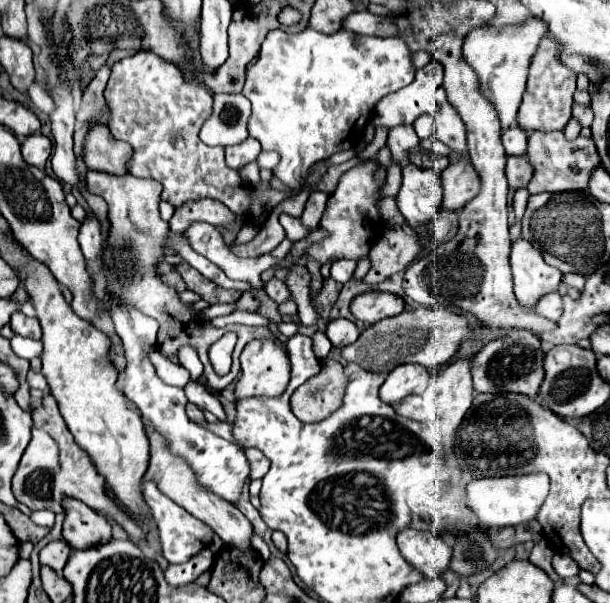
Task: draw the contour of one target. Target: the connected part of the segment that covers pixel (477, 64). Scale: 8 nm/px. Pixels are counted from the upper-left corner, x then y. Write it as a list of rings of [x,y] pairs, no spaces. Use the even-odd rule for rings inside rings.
[[[530,17],[524,25],[518,25],[518,27],[502,27],[502,29],[476,27],[476,29],[470,29],[464,37],[462,55],[478,75],[480,91],[496,107],[502,131],[516,123],[516,113],[526,89],[530,57],[534,55],[534,49],[544,35],[546,35],[546,25],[542,25],[536,17]]]

